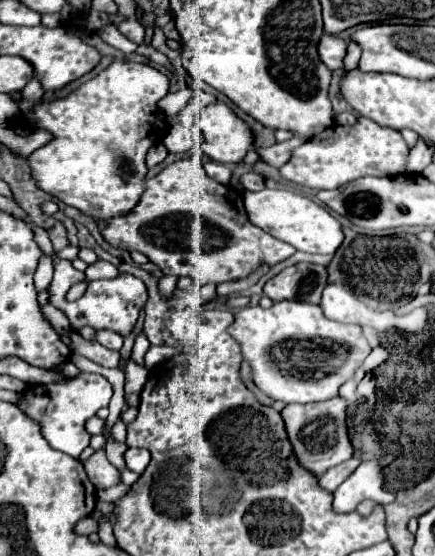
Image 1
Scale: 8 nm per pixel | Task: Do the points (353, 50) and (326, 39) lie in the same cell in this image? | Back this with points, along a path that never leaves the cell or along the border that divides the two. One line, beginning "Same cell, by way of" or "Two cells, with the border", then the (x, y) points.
Two cells, with the border (343, 68), (343, 59), (346, 53), (347, 42)

